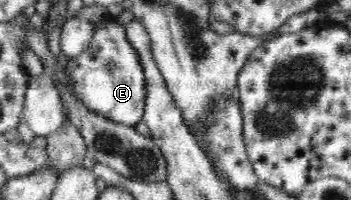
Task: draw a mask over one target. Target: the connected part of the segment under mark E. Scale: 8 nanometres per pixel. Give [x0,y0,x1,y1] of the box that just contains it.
[65,17,145,127]

